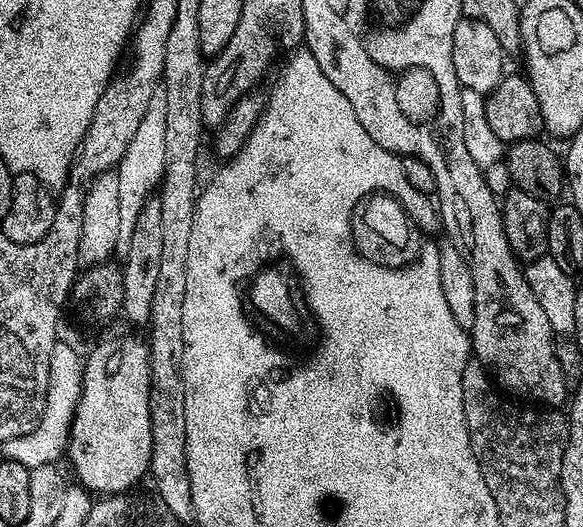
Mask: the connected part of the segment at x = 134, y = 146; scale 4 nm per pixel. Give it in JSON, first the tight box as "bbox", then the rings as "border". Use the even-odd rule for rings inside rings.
{"bbox":[113,97,166,262],"border":[[[153,97],[150,106],[143,114],[138,124],[138,133],[134,134],[133,141],[126,148],[126,154],[121,158],[115,169],[118,178],[118,210],[119,230],[118,241],[115,243],[113,255],[117,261],[123,262],[131,251],[131,237],[138,219],[139,211],[145,206],[146,201],[159,189],[161,178],[164,176],[166,160],[166,108],[163,97]]]}

